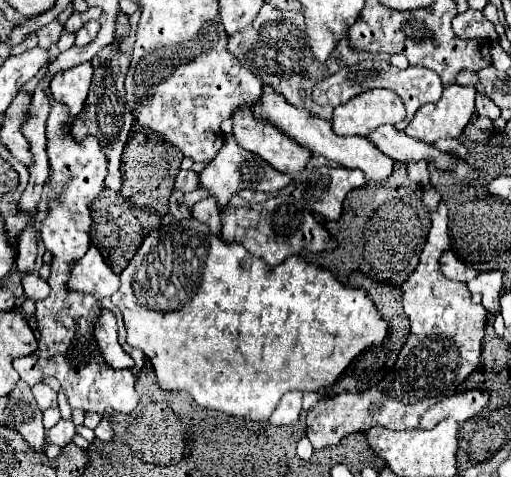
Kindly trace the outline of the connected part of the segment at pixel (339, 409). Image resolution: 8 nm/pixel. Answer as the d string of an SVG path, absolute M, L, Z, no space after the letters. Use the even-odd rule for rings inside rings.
M443 201L433 209L431 223L419 265L401 287L401 303L411 321L411 331L395 365L385 373L389 379L379 381L379 385L361 393L339 393L319 399L307 415L307 437L315 449L337 445L345 435L369 431L371 425L417 429L421 415L443 397L453 395L457 387L479 367L487 311L483 305L475 305L471 301L471 293L465 283L447 279L439 269L439 257L443 251L451 249L448 209Z

